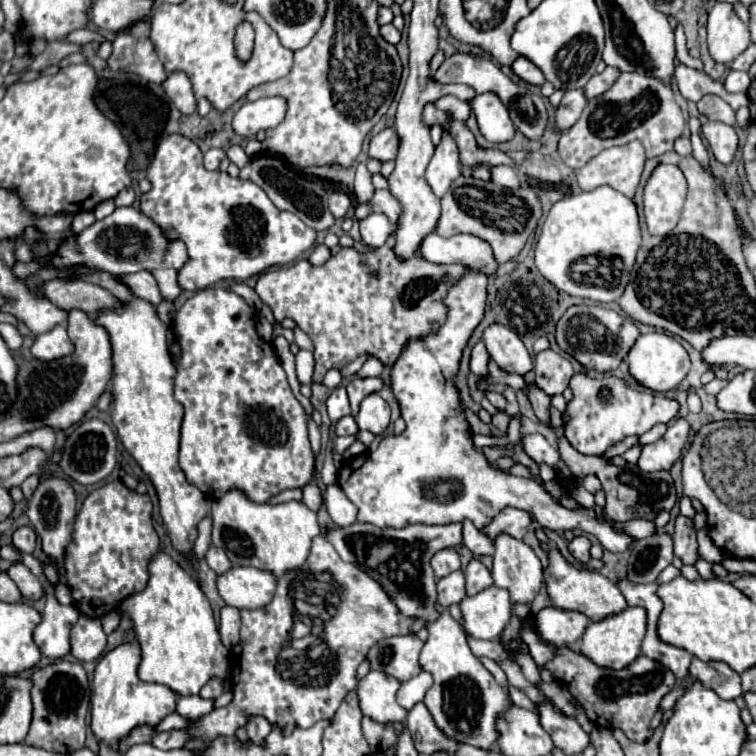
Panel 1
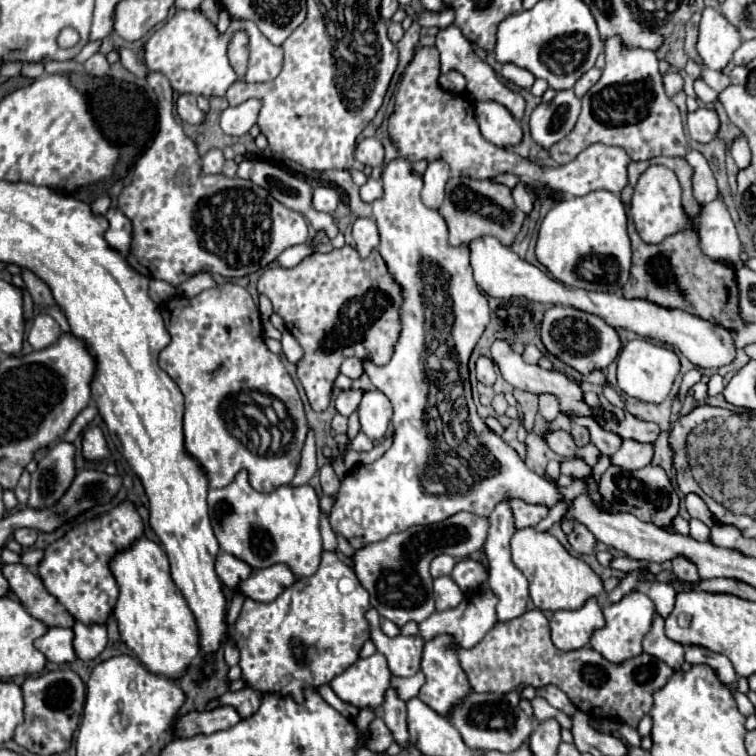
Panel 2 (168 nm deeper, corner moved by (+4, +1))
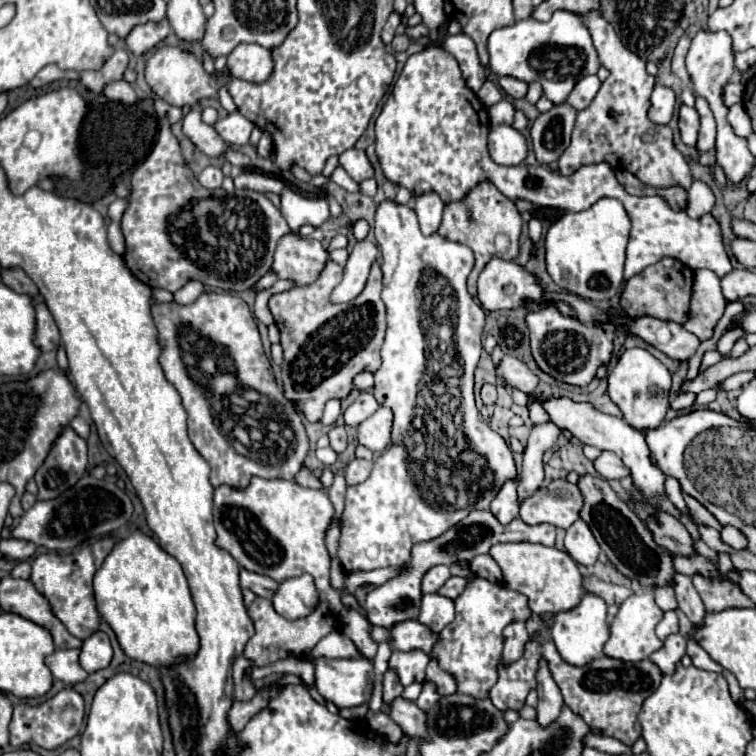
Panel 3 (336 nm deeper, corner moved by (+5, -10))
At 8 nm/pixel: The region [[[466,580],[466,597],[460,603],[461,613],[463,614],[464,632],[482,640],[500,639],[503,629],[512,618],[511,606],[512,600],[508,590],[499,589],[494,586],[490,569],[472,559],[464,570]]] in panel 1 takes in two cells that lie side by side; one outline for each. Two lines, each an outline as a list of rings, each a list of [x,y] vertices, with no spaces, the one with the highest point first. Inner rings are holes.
[[[472,559],[464,570],[466,580],[466,597],[473,597],[479,592],[482,592],[489,586],[494,585],[491,577],[490,569],[479,562],[479,560]]]
[[[489,586],[460,603],[464,632],[482,640],[500,639],[503,629],[512,618],[512,600],[508,590]]]

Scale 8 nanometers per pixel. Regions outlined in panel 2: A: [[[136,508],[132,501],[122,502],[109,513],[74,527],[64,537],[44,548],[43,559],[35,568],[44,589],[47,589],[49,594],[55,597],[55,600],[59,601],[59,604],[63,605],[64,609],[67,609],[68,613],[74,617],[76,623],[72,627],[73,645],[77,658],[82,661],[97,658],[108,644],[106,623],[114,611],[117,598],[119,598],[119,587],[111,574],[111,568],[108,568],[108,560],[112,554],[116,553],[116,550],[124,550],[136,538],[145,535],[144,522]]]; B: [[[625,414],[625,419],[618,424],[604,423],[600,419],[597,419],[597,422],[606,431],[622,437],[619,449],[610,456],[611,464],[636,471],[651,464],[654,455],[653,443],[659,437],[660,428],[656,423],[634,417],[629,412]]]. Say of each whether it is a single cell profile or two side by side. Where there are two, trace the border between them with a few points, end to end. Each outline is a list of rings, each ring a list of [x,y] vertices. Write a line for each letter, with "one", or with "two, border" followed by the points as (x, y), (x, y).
A: two, border (75, 621), (78, 620), (85, 624), (105, 624)
B: two, border (622, 439), (633, 438), (640, 442), (652, 444)

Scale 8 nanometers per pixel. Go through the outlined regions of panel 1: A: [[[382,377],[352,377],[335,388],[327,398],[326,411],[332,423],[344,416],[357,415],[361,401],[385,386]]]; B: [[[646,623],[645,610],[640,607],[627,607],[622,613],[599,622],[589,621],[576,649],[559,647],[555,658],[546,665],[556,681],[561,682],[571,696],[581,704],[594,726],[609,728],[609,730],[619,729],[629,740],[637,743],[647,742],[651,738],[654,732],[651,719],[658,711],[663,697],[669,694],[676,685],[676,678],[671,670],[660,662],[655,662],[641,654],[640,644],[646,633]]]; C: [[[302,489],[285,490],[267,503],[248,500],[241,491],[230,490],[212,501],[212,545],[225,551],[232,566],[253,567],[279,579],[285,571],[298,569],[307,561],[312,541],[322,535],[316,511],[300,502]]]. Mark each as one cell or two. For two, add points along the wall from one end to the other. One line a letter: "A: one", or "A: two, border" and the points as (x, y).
A: two, border (344, 384), (347, 399), (352, 414)
B: two, border (576, 649), (596, 665), (613, 669), (621, 669), (629, 665), (640, 653)
C: two, border (299, 501), (292, 500), (275, 504), (266, 503)

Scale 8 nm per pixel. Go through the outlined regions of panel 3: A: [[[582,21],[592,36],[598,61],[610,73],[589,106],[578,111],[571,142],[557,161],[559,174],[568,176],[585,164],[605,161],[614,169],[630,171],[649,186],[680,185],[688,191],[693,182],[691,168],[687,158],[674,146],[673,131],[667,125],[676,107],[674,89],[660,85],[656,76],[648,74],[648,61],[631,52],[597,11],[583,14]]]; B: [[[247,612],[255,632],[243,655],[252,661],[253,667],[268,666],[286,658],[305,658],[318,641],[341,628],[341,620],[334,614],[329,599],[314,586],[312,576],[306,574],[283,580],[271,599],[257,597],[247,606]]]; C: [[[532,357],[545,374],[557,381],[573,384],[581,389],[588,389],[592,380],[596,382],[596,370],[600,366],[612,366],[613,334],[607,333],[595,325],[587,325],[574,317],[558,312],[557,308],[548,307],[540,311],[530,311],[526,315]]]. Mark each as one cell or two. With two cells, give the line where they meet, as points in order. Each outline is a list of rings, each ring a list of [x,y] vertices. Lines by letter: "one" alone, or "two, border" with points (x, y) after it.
A: two, border (656, 82), (650, 92), (648, 116), (655, 123), (664, 123), (666, 125)
B: two, border (322, 594), (311, 611), (295, 619), (288, 619), (281, 615), (270, 603), (271, 599)
C: one

